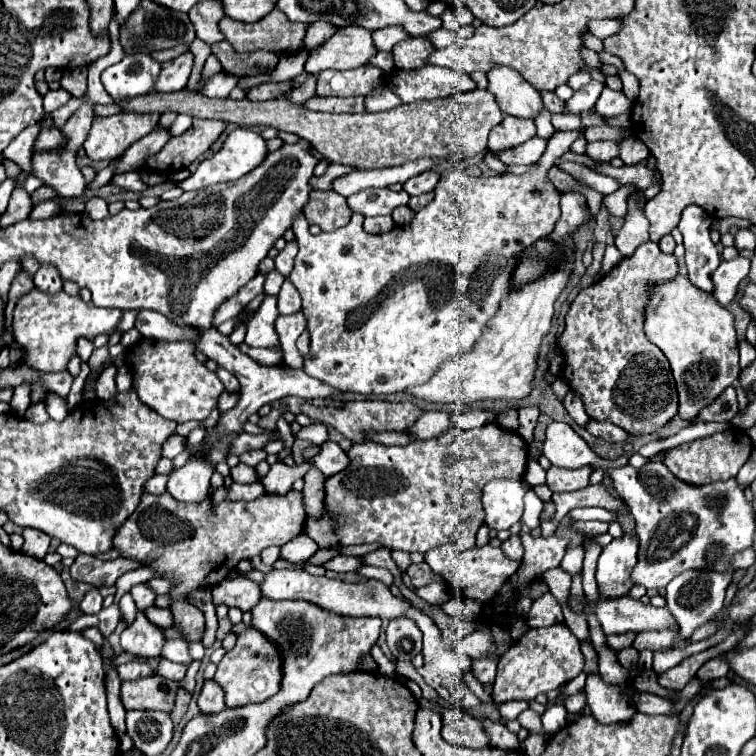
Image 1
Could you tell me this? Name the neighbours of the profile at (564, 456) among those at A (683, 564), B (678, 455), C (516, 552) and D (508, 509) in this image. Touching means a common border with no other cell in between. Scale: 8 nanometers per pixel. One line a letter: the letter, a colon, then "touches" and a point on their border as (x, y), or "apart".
A: touches (616, 467)
B: apart
C: apart
D: apart

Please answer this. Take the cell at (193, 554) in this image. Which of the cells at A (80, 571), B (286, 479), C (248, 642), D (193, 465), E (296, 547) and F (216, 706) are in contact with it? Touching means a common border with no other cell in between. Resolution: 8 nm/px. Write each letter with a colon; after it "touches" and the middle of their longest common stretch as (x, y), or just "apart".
A: touches (134, 559)
B: touches (278, 493)
C: apart
D: touches (183, 501)
E: touches (292, 539)
F: apart

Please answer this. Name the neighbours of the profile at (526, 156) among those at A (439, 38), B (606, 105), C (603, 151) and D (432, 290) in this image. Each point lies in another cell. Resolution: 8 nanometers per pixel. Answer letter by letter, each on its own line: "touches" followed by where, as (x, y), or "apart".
A: apart
B: apart
C: apart
D: touches (544, 151)

